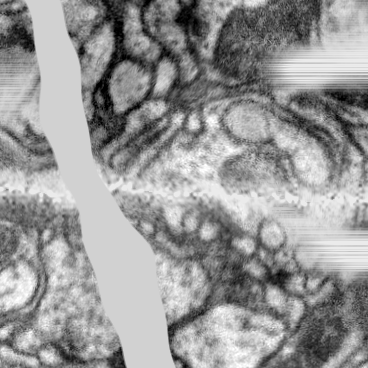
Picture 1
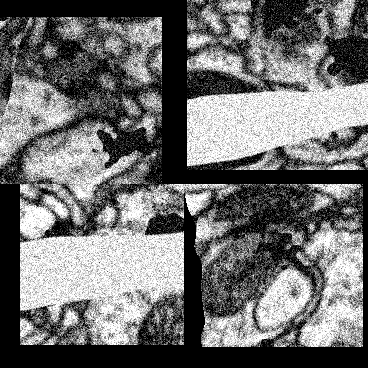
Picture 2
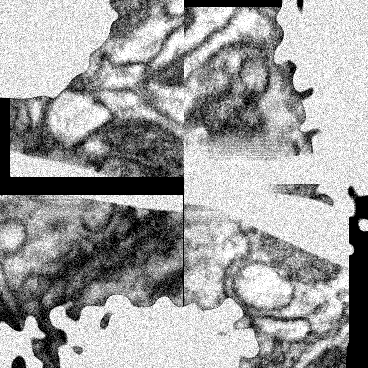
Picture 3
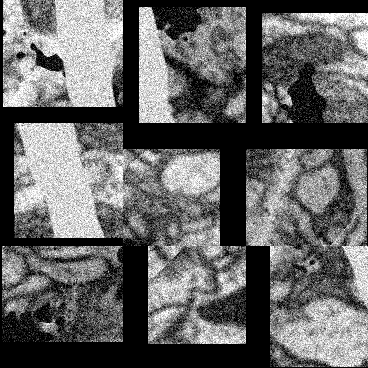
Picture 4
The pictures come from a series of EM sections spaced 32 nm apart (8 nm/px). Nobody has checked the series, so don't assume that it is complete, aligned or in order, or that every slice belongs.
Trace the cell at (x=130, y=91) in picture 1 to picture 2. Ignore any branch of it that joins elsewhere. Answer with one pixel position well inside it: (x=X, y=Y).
(x=31, y=221)

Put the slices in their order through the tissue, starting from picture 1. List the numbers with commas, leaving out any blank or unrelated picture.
1, 4, 2, 3

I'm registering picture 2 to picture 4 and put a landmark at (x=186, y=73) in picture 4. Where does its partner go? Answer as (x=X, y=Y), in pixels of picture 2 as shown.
(x=30, y=149)

